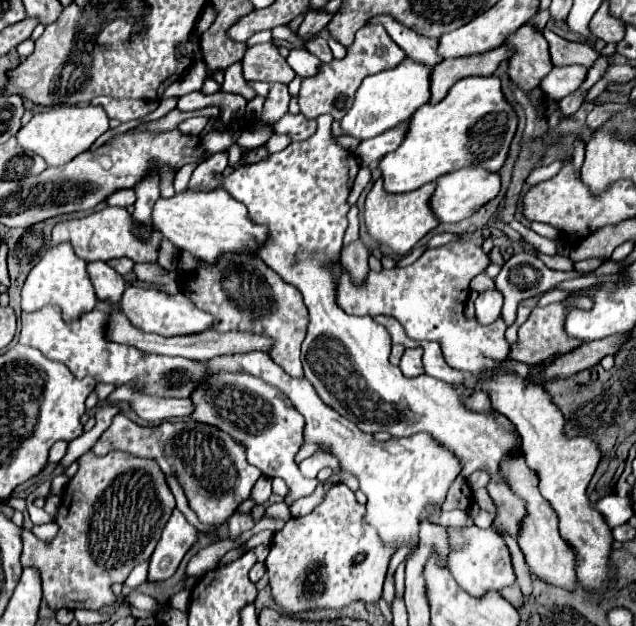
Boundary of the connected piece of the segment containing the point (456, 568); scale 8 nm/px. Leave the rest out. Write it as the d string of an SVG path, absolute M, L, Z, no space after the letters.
M468 526L468 528L448 528L450 532L450 546L452 552L448 556L448 564L450 564L450 572L454 576L454 580L472 596L482 598L488 592L500 592L506 586L512 586L516 576L512 570L512 562L510 562L510 554L508 548L504 544L504 538L498 536L492 528L476 528L476 526Z

